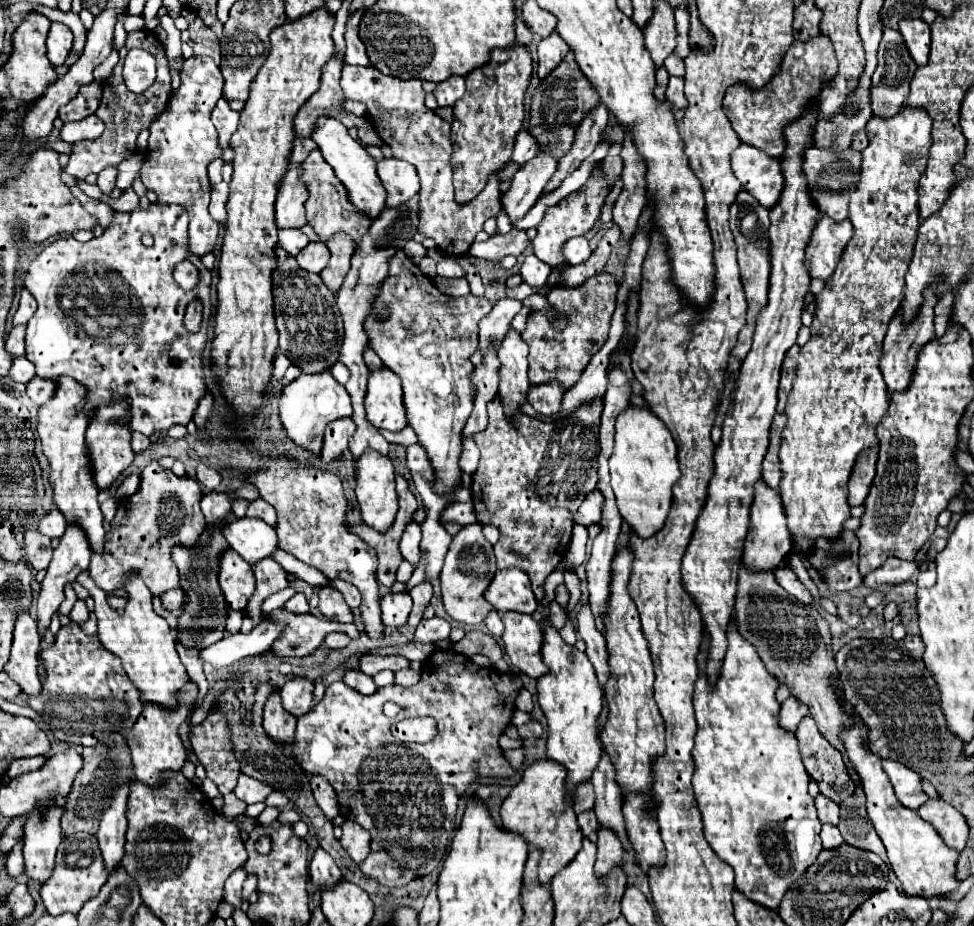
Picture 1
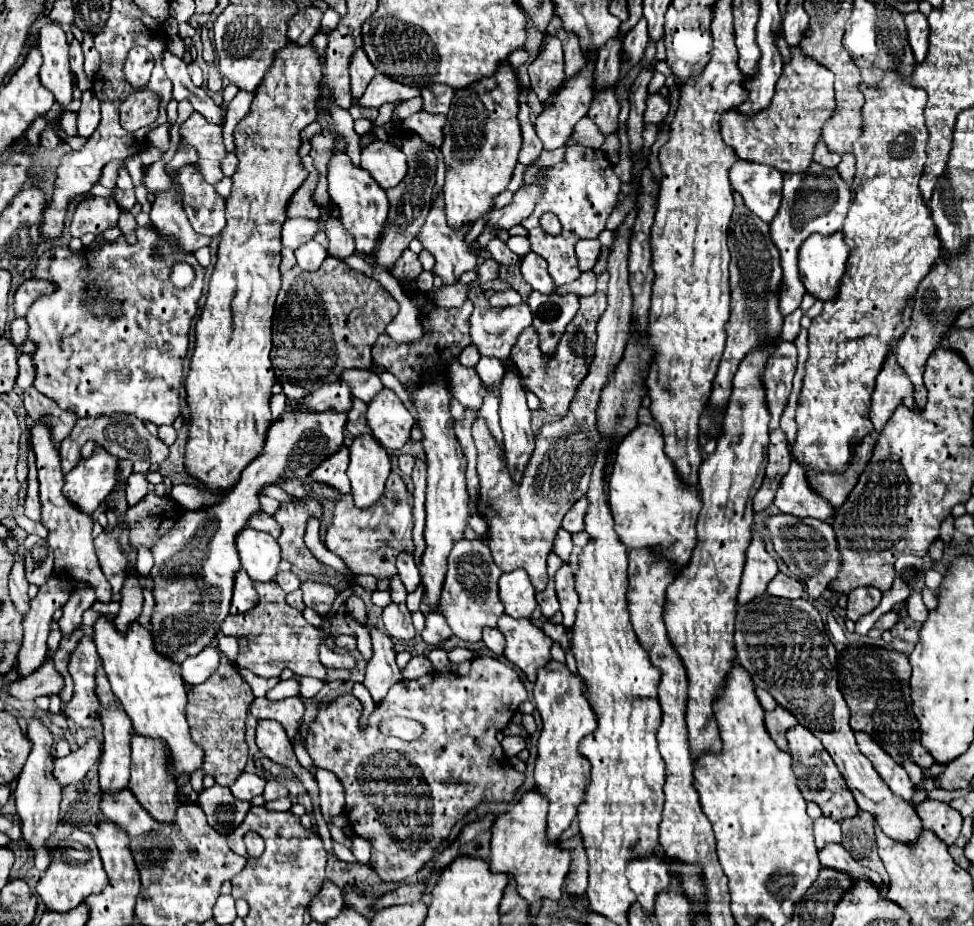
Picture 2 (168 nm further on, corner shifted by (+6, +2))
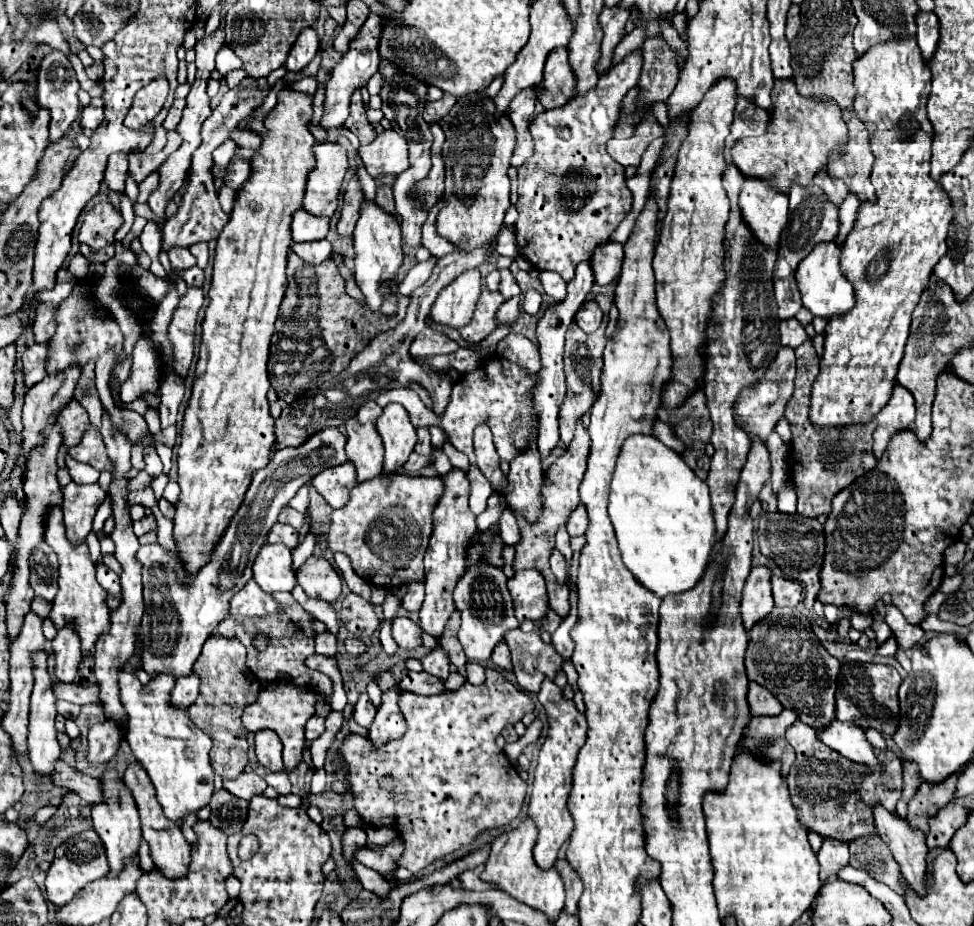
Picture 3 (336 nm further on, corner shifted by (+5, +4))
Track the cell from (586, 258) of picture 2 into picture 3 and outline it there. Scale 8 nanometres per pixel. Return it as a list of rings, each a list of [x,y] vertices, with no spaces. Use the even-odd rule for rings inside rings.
[[[608,243],[594,251],[592,269],[598,285],[608,285],[620,275],[622,265],[622,245],[620,243]]]

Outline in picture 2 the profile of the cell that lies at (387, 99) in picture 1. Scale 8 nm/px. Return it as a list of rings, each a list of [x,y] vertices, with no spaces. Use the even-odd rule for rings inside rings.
[[[439,193],[431,205],[431,211],[427,215],[427,221],[425,225],[421,227],[417,239],[423,243],[423,247],[435,257],[435,273],[443,279],[445,285],[451,285],[455,283],[455,279],[465,273],[465,271],[471,271],[475,265],[477,265],[477,251],[473,251],[473,241],[467,241],[467,233],[469,229],[467,227],[449,227],[447,219],[445,219],[445,205],[443,205],[443,193]]]

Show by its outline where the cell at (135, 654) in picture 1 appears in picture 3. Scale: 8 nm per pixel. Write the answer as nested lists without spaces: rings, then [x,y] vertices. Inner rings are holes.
[[[120,671],[120,699],[128,713],[126,741],[134,759],[148,773],[164,815],[182,827],[182,819],[188,813],[198,813],[212,799],[214,771],[208,757],[212,741],[204,731],[194,727],[184,709],[170,705],[172,687],[174,679],[170,675],[156,675],[148,685],[142,685],[136,677]]]

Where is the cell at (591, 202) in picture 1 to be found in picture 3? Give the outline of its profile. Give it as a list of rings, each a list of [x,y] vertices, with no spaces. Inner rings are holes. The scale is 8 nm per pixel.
[[[632,51],[624,61],[602,75],[590,93],[570,99],[564,107],[548,109],[532,117],[530,133],[534,137],[536,149],[534,155],[518,167],[518,221],[514,225],[514,235],[518,253],[526,257],[536,271],[556,271],[566,281],[570,281],[574,277],[576,265],[588,259],[596,243],[610,237],[620,221],[630,213],[632,193],[626,187],[624,167],[606,153],[606,141],[614,133],[614,125],[622,111],[622,99],[632,87],[636,87],[640,71],[642,57],[638,51]]]

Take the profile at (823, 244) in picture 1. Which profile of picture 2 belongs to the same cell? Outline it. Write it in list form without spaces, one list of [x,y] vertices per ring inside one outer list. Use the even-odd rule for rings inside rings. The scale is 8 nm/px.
[[[841,231],[833,235],[809,235],[799,249],[799,275],[817,299],[833,299],[845,273],[849,245]]]

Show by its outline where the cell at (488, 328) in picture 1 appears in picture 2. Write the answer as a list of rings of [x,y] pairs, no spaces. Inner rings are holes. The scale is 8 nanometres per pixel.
[[[505,289],[505,291],[495,291],[489,297],[489,303],[491,303],[491,307],[509,307],[509,305],[523,303],[523,299],[515,289]]]

